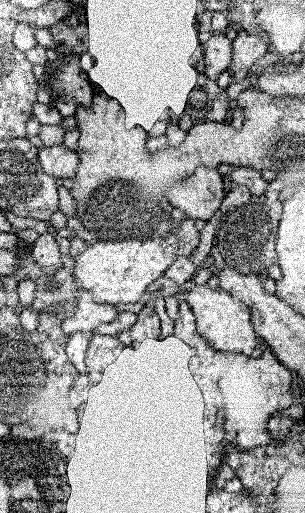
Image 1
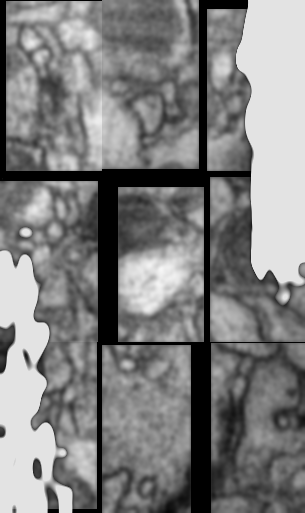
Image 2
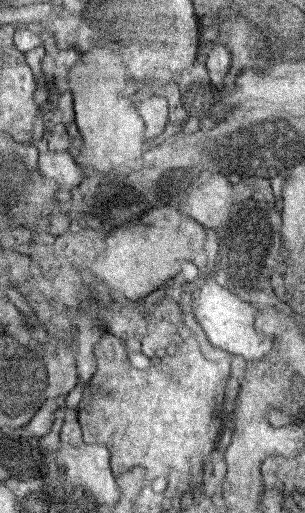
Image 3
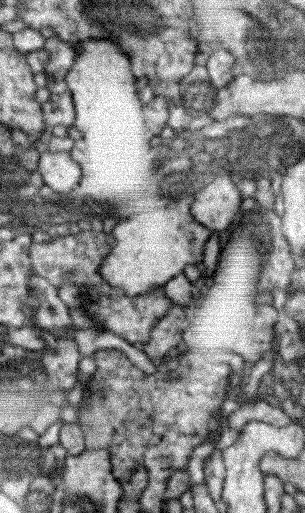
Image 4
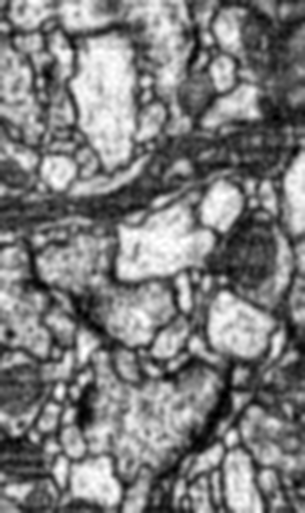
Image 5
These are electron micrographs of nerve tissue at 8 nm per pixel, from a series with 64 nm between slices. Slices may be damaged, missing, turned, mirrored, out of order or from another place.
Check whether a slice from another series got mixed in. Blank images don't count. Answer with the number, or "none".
none

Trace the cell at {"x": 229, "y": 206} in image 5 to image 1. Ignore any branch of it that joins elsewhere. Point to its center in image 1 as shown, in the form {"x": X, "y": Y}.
{"x": 200, "y": 198}

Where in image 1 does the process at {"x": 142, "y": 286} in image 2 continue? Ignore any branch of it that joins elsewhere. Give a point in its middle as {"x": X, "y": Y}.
{"x": 116, "y": 271}

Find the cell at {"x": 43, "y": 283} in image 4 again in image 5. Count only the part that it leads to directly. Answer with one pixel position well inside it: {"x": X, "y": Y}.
{"x": 65, "y": 329}

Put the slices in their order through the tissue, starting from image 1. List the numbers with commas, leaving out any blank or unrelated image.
1, 2, 3, 4, 5

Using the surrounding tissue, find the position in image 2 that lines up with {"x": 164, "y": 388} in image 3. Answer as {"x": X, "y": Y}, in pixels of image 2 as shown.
{"x": 151, "y": 391}

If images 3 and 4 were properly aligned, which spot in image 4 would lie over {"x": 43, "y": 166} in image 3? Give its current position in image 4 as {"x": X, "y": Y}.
{"x": 43, "y": 166}

